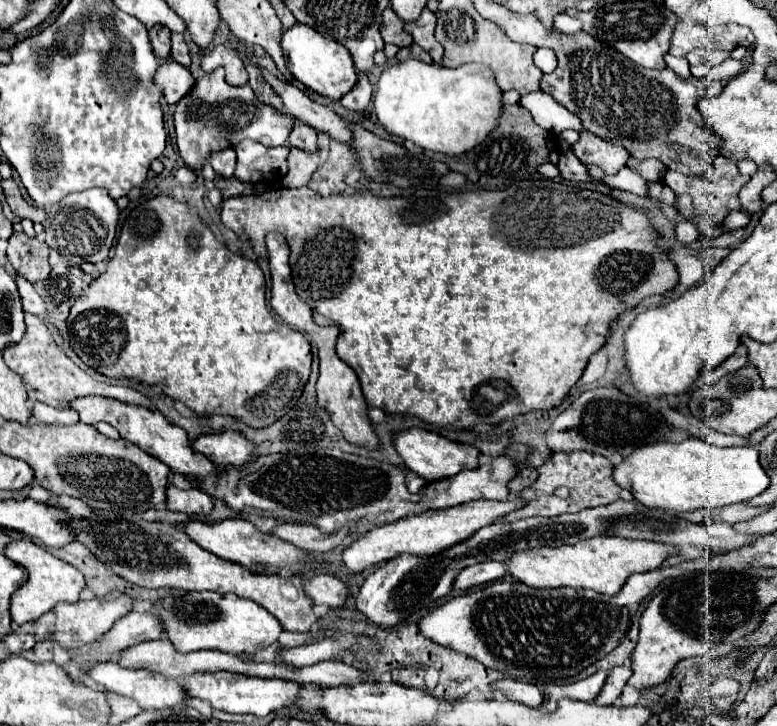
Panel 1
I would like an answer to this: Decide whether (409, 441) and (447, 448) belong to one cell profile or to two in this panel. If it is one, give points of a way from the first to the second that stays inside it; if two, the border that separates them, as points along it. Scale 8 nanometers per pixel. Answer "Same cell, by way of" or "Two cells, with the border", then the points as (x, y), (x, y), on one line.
Same cell, by way of (416, 442)

